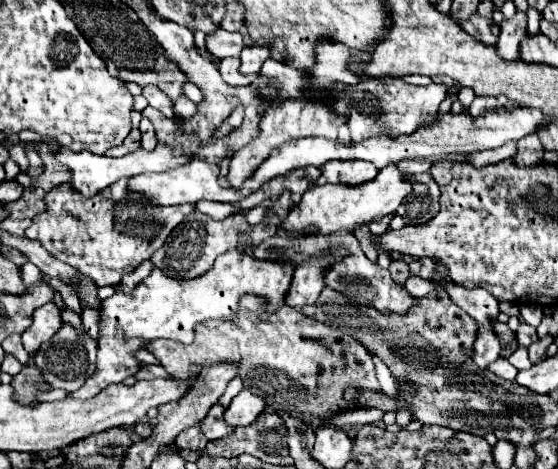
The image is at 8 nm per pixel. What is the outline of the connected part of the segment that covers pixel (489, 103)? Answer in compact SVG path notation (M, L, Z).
M475 97L475 101L469 107L471 117L481 117L489 109L497 109L501 105L507 105L505 97Z

